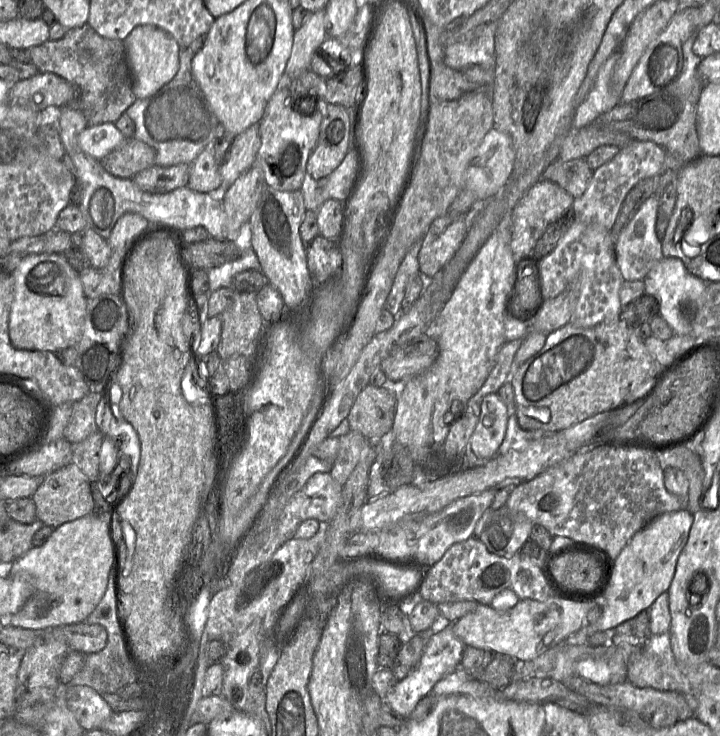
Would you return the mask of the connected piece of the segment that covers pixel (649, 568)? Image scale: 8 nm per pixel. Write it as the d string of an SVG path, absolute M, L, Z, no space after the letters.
M688 510L664 513L648 525L638 531L622 549L620 554L613 560L613 571L609 585L604 596L599 599L601 616L593 624L583 626L579 631L573 633L562 645L583 645L588 638L597 632L613 629L621 623L635 617L640 612L647 611L654 601L664 592L668 592L672 583L679 556L687 544L690 529L693 524L693 514Z

